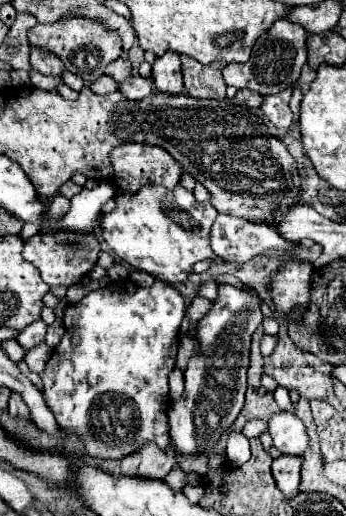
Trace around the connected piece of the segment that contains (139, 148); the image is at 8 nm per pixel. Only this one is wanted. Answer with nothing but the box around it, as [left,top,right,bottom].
[111,143,183,193]

